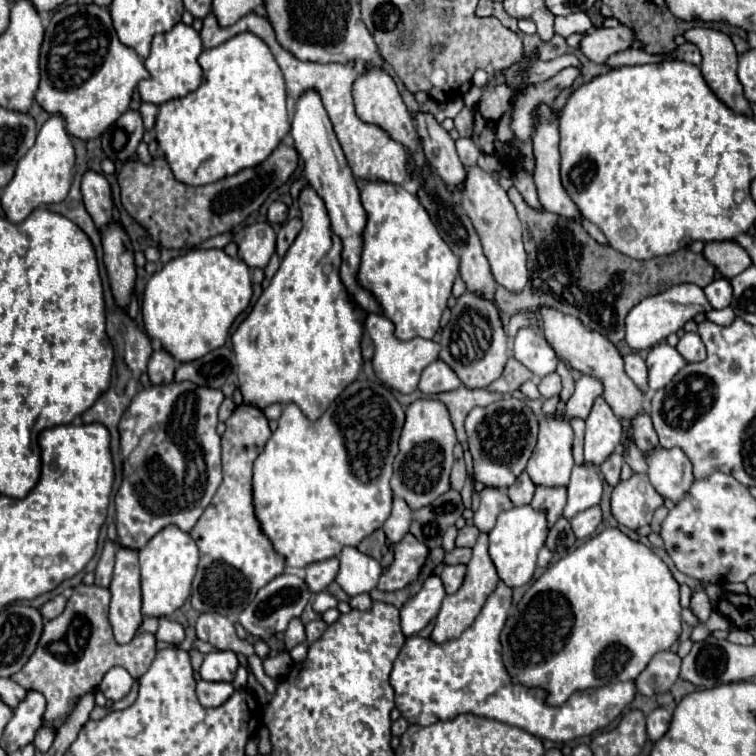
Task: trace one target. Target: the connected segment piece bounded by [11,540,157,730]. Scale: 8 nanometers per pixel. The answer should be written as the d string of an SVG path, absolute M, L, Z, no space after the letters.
M107 540L95 570L97 586L79 584L73 588L73 594L67 600L67 608L63 610L63 614L59 614L51 622L45 622L45 630L37 644L35 654L17 674L11 676L11 680L21 684L23 688L39 690L45 696L47 710L43 714L43 726L51 726L57 730L69 718L77 702L87 692L97 688L103 676L107 674L107 670L111 670L113 666L125 668L135 680L139 680L147 672L147 668L151 666L151 660L157 654L157 648L155 648L157 640L153 634L145 634L145 638L135 638L129 644L117 644L113 638L111 624L107 620L109 598L111 598L107 586L111 584L111 576L113 576L115 550L117 546L111 540Z

